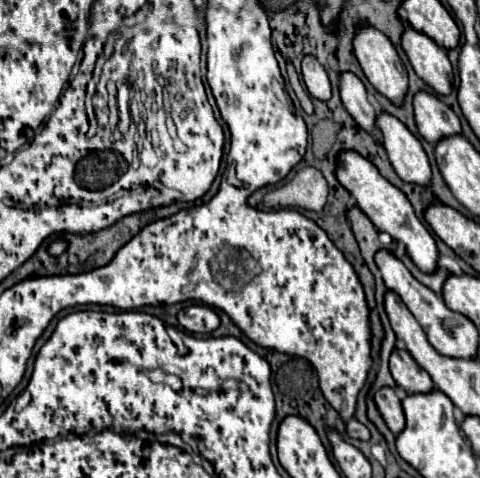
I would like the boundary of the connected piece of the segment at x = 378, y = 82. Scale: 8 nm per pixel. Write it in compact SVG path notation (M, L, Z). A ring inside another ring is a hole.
M364 28L354 40L354 48L370 84L394 106L402 106L408 92L408 74L392 42L376 28Z

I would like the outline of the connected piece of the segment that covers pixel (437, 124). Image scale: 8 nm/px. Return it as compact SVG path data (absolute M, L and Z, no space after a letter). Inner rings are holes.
M418 92L414 96L414 116L420 136L430 144L438 144L442 138L462 134L458 116L434 94Z

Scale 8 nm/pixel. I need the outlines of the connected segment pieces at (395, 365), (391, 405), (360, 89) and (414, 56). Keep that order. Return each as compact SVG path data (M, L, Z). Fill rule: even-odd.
M396 350L390 356L390 372L400 388L408 394L428 394L434 390L434 382L406 350Z
M382 388L376 392L374 396L376 400L376 406L382 414L382 418L386 420L388 428L394 432L394 434L400 434L404 430L404 410L402 410L402 400L396 396L394 388Z
M346 72L344 74L344 80L340 82L340 96L342 96L342 102L344 102L346 110L358 122L358 126L362 130L366 130L368 134L372 134L372 138L378 142L378 136L376 136L376 132L378 132L378 126L376 126L376 110L368 102L366 88L360 82L360 78L354 76L352 72Z
M408 28L402 36L402 48L414 68L414 72L438 94L448 96L452 92L452 64L446 50L436 46L428 36Z

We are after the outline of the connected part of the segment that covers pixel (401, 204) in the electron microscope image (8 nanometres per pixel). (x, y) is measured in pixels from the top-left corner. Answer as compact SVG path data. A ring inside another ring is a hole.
M346 150L346 152L340 154L340 164L338 164L336 176L338 176L340 184L356 198L358 208L372 220L372 224L380 232L388 232L394 240L402 242L406 246L406 252L412 258L412 262L424 274L434 274L436 272L436 268L438 268L436 240L424 228L424 224L416 218L414 208L408 202L408 198L404 196L404 192L400 192L398 188L392 188L392 184L388 184L388 180L384 180L380 176L380 172L376 172L376 166L372 162L364 160L358 152L352 152L352 150Z

